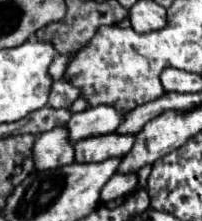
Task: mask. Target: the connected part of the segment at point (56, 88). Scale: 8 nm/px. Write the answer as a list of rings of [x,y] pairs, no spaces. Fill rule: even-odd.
[[[57,79],[53,83],[53,89],[51,89],[51,97],[49,97],[49,105],[51,107],[65,107],[69,109],[71,103],[75,99],[81,97],[81,89],[71,85],[67,79]]]

